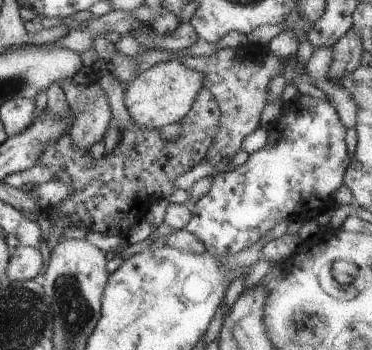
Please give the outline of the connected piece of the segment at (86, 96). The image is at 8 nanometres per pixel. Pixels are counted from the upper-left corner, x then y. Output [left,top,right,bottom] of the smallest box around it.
[58,78,111,152]

